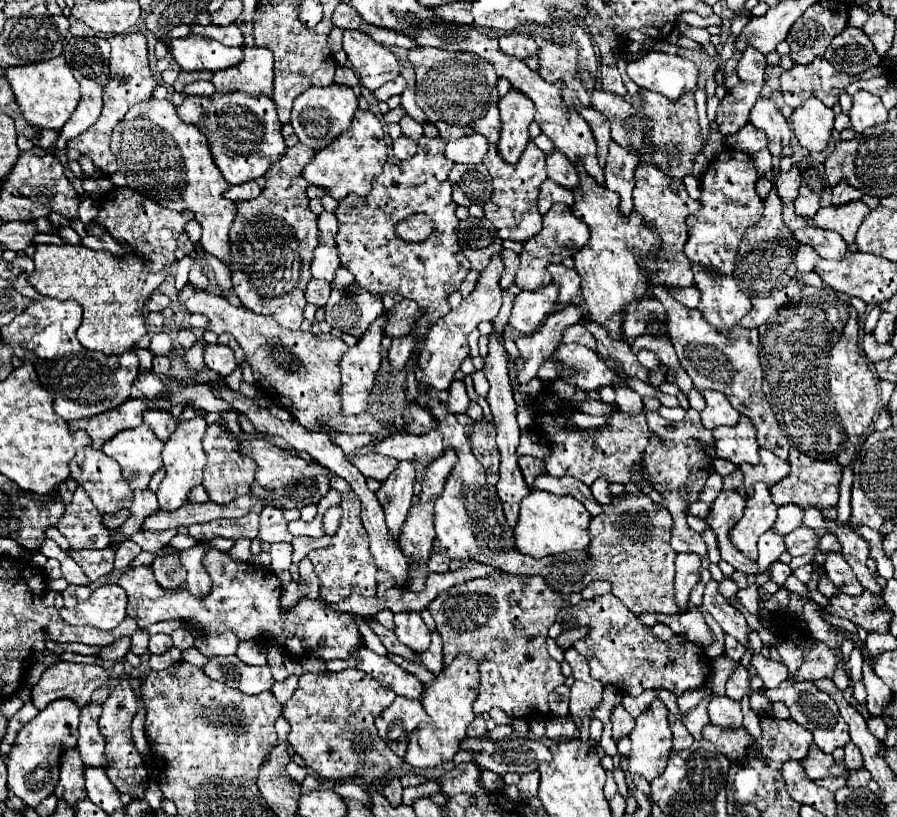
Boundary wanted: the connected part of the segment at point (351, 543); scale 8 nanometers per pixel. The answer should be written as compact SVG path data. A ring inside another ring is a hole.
M352 491L341 495L339 506L342 509L342 515L340 515L340 525L336 529L336 535L332 539L332 545L316 549L312 551L312 557L308 557L314 565L314 573L320 579L320 597L328 603L338 603L340 599L346 599L346 595L352 595L352 593L358 593L364 597L376 595L376 563L370 553L370 539L360 521L360 499Z

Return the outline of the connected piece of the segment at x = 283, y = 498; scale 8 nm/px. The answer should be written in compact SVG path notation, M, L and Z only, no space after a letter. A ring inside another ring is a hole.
M264 439L242 441L238 445L238 449L240 449L242 455L248 455L256 463L256 481L252 483L250 495L258 497L262 501L272 499L274 507L302 509L310 503L318 503L330 489L326 467L322 467L318 463L312 463L312 461L304 461L302 457L292 455L286 449L278 449ZM270 485L274 485L274 487L270 487Z

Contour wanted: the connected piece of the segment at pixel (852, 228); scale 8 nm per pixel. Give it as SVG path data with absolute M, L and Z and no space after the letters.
M862 201L848 203L846 207L830 205L830 207L824 207L822 211L818 211L818 215L814 215L814 225L820 229L836 231L838 235L842 235L842 239L848 245L852 245L856 231L868 213L870 213L870 209Z

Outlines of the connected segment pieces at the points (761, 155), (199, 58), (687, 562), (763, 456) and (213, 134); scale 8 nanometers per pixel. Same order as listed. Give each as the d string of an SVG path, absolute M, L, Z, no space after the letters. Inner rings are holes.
M768 149L754 153L754 155L752 155L752 159L754 159L756 171L758 171L760 175L764 175L766 171L772 171L772 155L770 155L770 151L768 151Z
M202 35L166 39L170 53L182 71L218 71L242 61L242 47L226 47Z
M694 553L676 555L676 603L682 605L682 611L688 611L688 595L700 581L700 563L702 559Z
M760 449L760 463L758 465L740 465L742 473L744 473L744 489L746 489L746 495L750 497L754 491L754 483L758 481L764 481L766 485L770 483L776 483L778 479L782 479L784 475L790 473L790 465L788 461L782 461L778 459L772 451L768 449Z
M188 95L176 107L176 111L184 123L196 125L206 135L212 159L230 185L242 185L246 181L262 177L284 155L286 143L280 133L282 123L278 121L276 103L268 95Z

